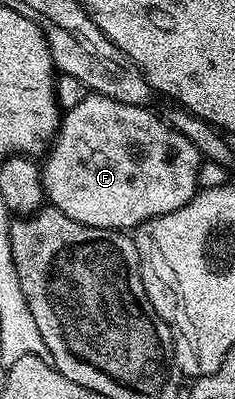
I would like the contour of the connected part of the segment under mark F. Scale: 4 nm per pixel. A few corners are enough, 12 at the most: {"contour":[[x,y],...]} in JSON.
{"contour":[[87,93],[45,201],[130,232],[197,194],[203,157],[146,106]]}

